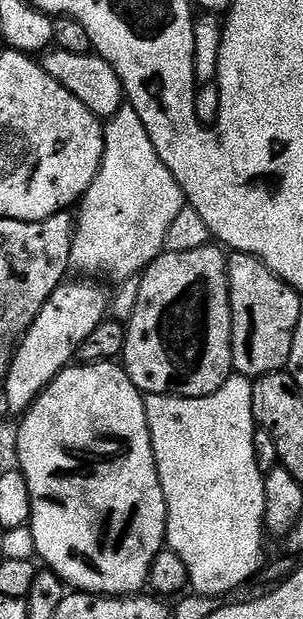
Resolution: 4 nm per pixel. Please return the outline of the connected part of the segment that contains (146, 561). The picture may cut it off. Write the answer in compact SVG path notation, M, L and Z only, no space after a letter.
M77 363L75 366L61 370L58 378L54 378L54 382L50 382L50 386L45 388L44 393L28 407L23 416L19 417L20 429L16 432L16 460L20 463L17 464L19 472L24 475L30 486L30 506L32 507L30 527L34 534L36 555L41 561L44 559L50 571L60 577L69 589L77 593L117 598L139 593L143 589L140 587L148 584L148 576L152 572L158 554L165 551L168 534L166 494L162 494L162 482L158 478L144 397L145 393L138 391L134 382L130 382L127 372L119 363Z

